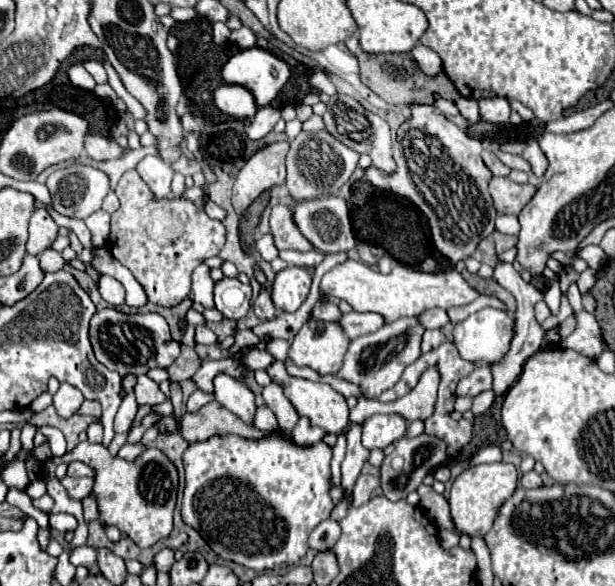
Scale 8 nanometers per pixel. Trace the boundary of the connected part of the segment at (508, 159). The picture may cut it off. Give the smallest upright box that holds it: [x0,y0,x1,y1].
[494,150,532,174]

